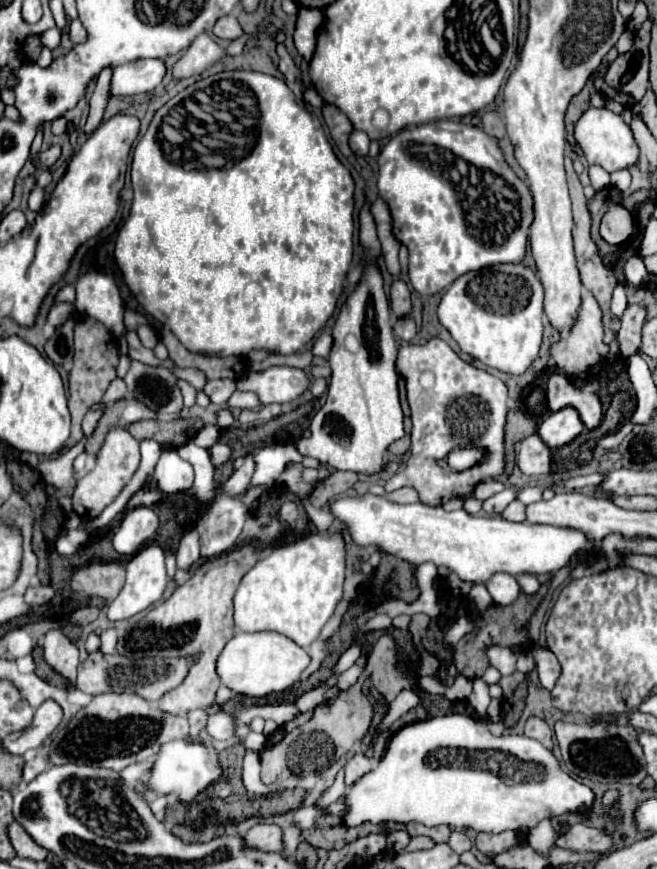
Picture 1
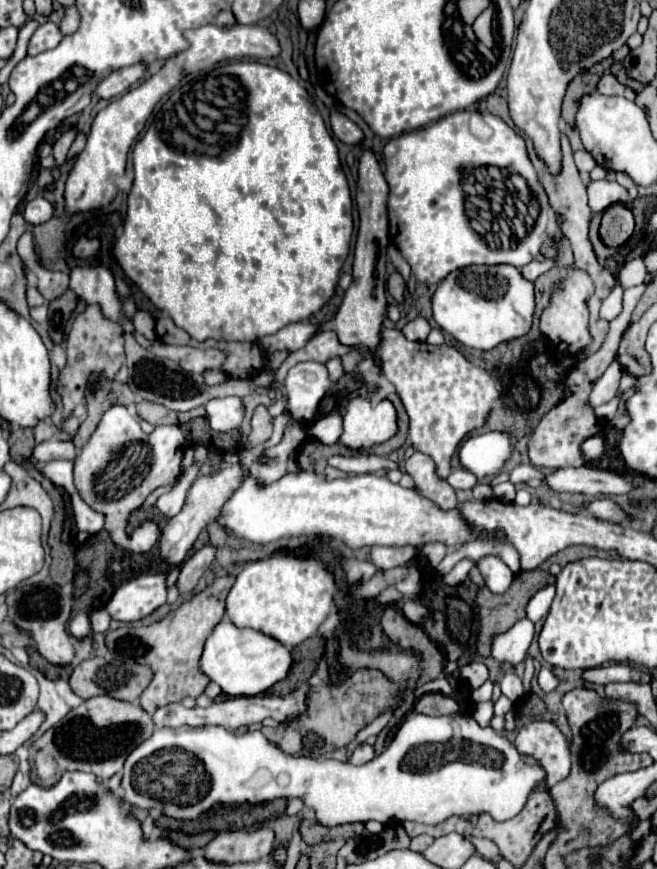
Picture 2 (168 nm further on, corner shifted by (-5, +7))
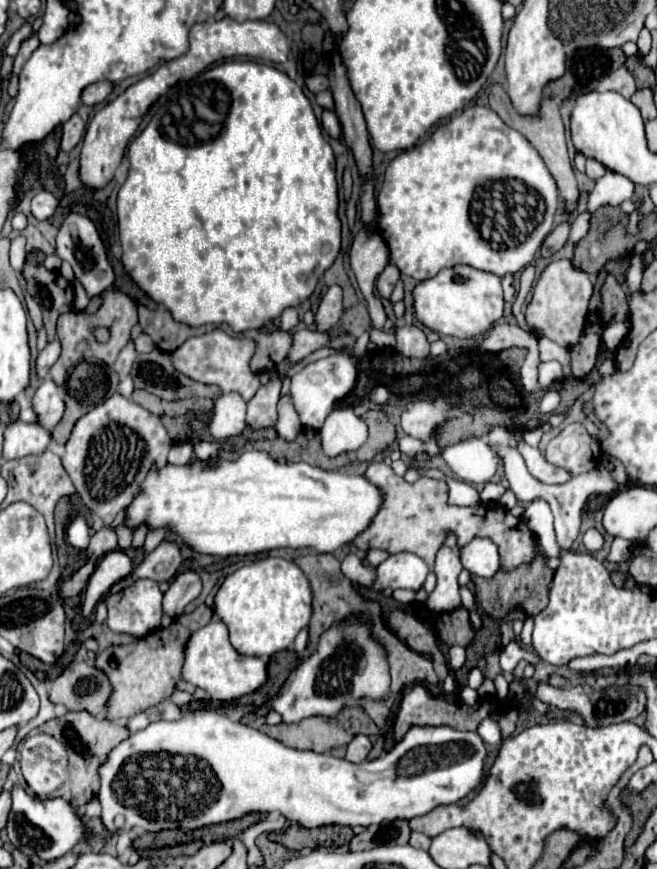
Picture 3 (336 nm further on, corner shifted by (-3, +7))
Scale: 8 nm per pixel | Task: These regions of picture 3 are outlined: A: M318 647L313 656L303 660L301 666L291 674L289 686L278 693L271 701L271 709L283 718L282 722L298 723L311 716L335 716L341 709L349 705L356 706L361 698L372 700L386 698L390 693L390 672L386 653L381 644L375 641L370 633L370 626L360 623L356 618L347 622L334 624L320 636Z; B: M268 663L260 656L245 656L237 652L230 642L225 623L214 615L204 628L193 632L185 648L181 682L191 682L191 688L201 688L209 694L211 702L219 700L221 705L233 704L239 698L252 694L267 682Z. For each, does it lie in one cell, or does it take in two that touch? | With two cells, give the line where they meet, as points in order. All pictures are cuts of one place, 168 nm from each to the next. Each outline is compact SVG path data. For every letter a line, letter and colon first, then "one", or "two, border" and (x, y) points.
A: one
B: one

